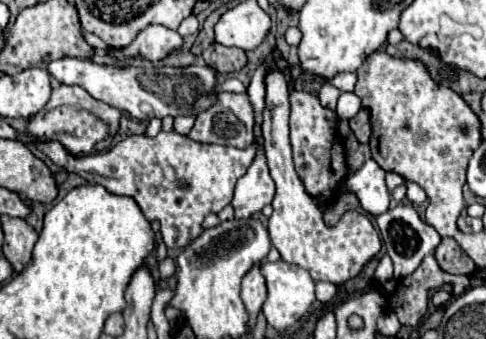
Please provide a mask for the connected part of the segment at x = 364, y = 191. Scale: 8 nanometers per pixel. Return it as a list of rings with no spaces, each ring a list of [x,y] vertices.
[[[370,158],[346,180],[348,192],[356,194],[362,208],[372,216],[382,214],[384,210],[388,210],[388,204],[390,204],[390,192],[386,188],[384,174],[386,172]]]

